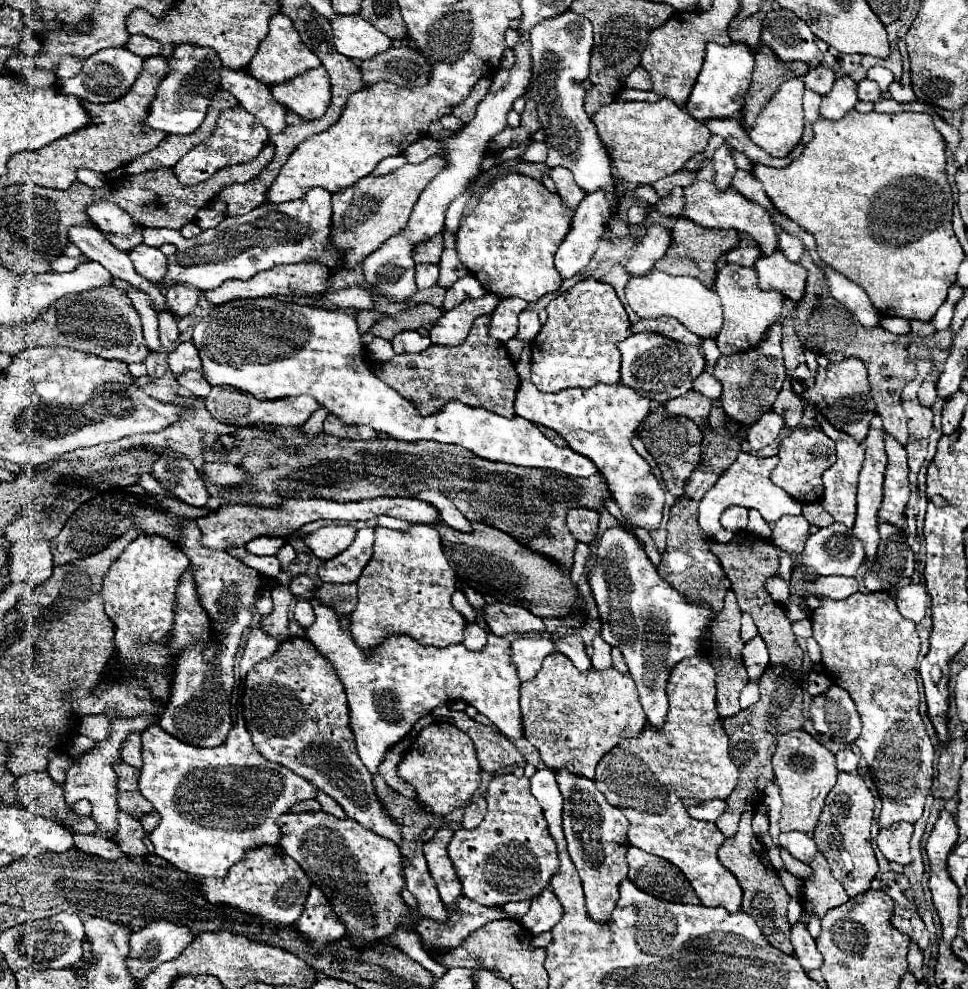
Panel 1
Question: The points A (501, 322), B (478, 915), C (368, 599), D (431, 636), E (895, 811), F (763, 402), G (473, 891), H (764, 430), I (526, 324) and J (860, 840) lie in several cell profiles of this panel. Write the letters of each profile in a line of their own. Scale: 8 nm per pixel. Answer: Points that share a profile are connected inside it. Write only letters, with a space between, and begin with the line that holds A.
A
B
C D
E
F
G
H
I
J

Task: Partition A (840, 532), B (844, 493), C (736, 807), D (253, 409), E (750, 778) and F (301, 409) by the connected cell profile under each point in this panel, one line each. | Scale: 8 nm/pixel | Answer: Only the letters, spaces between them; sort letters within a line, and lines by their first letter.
A
B
C E
D F

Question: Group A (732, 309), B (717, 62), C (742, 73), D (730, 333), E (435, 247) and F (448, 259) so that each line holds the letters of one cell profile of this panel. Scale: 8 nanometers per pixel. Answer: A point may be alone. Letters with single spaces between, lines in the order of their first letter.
A D
B C
E
F

